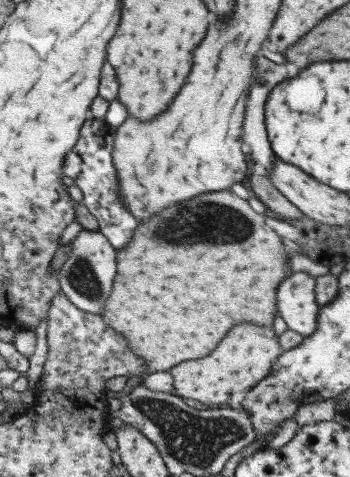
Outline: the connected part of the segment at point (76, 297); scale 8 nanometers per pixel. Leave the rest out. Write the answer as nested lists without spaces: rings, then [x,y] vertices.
[[[84,228],[69,242],[69,245],[71,245],[71,250],[57,273],[61,291],[66,295],[66,299],[78,309],[100,315],[104,311],[106,299],[110,297],[112,281],[116,275],[116,251],[102,232]]]

